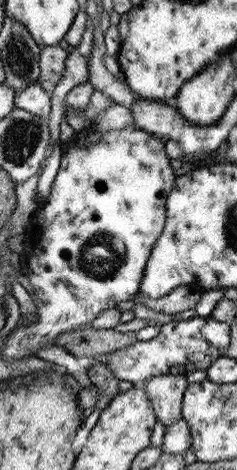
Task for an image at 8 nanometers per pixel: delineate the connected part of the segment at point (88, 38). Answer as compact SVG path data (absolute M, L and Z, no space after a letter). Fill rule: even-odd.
M86 28L80 42L67 56L62 80L51 94L51 113L48 119L55 126L64 118L66 95L74 86L89 82L89 61L94 48L93 32L94 29Z

